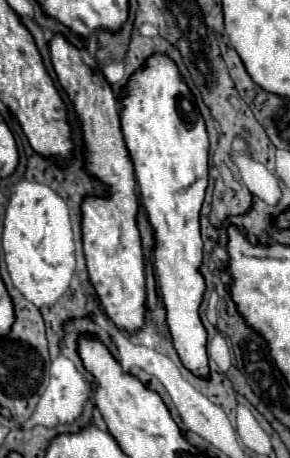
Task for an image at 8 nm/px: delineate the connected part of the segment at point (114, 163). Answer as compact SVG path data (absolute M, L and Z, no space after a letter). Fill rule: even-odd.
M54 34L48 48L58 80L74 102L74 110L82 122L88 162L86 168L90 174L110 186L108 198L86 198L82 202L82 242L90 282L94 284L96 294L112 322L122 330L134 332L144 324L146 276L140 234L136 228L136 180L120 126L118 100L114 98L114 92L106 82L96 58L90 56L86 48L76 48L64 34Z

